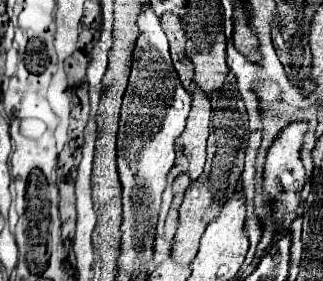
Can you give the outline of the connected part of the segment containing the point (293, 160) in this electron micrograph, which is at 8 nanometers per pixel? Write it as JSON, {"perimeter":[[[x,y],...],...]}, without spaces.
{"perimeter":[[[295,122],[295,124],[289,124],[281,134],[279,138],[273,142],[273,146],[269,148],[269,154],[267,154],[267,162],[265,162],[265,192],[269,194],[271,198],[271,210],[273,210],[273,216],[275,220],[283,226],[279,228],[279,234],[287,234],[289,230],[289,224],[295,220],[295,210],[299,206],[299,198],[301,198],[301,190],[305,186],[305,168],[299,160],[299,148],[303,144],[303,136],[305,136],[305,130],[307,130],[307,122]]]}

